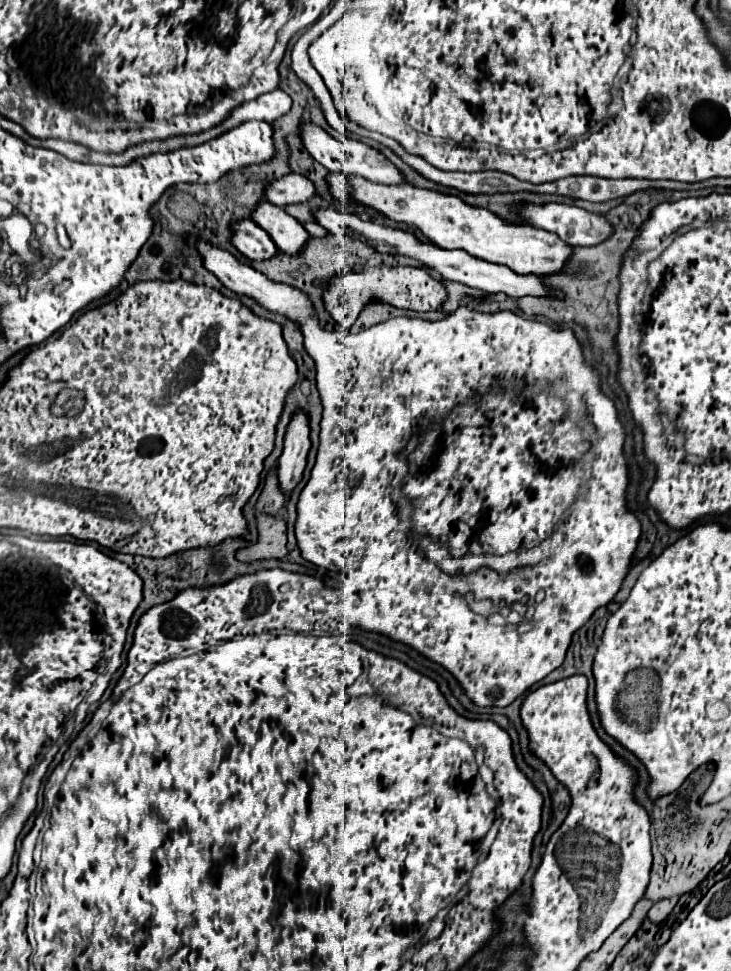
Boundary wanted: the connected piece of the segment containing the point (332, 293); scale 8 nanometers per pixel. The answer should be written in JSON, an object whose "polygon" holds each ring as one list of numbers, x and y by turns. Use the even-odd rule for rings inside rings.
{"polygon":[[378,265,378,267,362,267,354,271,342,271,340,275,332,277,322,293,324,307,328,315,342,327,350,329,358,319,360,311,372,303,388,303,398,309,412,309,412,311,436,311,446,301,448,293,440,281,436,281,426,269,418,269,412,265]]}

